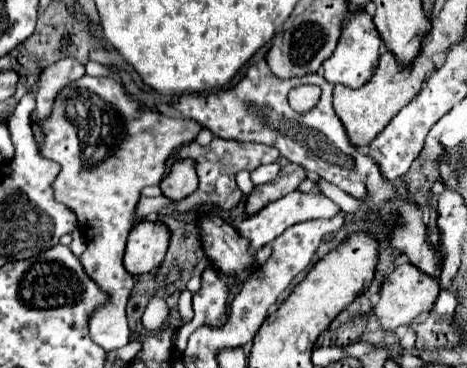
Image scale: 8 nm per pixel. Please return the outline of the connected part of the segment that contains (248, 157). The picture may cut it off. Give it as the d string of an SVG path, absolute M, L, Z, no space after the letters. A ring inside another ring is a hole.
M213 138L207 146L199 146L197 142L191 142L187 146L181 148L181 158L193 158L197 162L197 174L199 174L199 188L187 196L181 202L173 202L167 197L161 195L158 197L140 197L136 207L136 217L140 222L149 214L149 212L159 212L161 208L173 208L179 212L193 212L197 208L201 208L203 204L213 204L219 206L223 210L229 210L233 206L237 206L241 202L241 190L235 184L235 174L239 170L253 170L261 164L271 164L279 158L279 152L275 148L269 148L265 144L241 144L237 140L221 140L221 138Z

